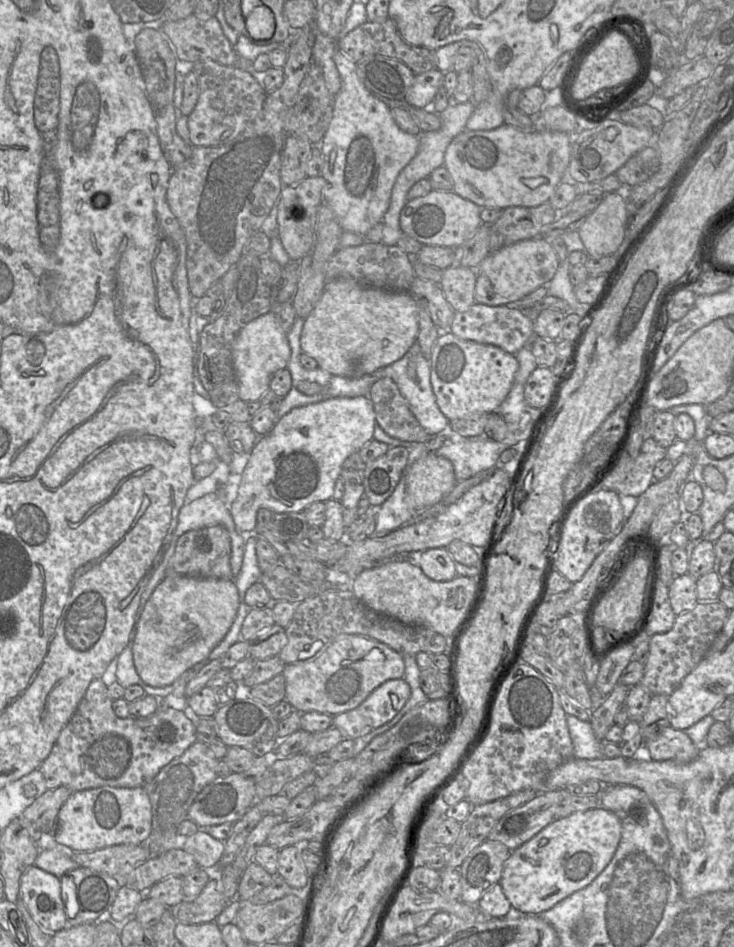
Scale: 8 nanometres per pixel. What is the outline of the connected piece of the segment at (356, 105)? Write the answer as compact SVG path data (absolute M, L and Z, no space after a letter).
M339 49L334 53L333 60L342 85L335 95L332 118L320 143L323 157L322 177L325 179L323 203L332 209L344 231L365 236L374 225L382 221L390 205L397 176L418 152L419 138L399 128L391 115L389 106L363 84L354 61Z

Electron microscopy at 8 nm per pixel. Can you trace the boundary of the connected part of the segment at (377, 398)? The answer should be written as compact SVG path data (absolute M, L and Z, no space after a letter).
M388 377L376 381L370 388L376 424L390 437L405 442L427 443L430 436L412 414L396 383Z

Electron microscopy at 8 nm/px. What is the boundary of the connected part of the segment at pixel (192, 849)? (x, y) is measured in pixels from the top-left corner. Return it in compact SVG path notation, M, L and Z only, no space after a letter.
M199 829L186 838L182 849L195 858L199 867L216 870L224 848L224 841L215 839L205 829Z

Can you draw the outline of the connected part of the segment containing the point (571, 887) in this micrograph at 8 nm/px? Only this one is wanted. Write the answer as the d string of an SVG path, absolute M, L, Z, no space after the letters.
M603 807L555 819L532 839L513 850L504 864L499 884L513 910L519 914L539 915L588 886L612 860L620 843L621 832L622 820Z

